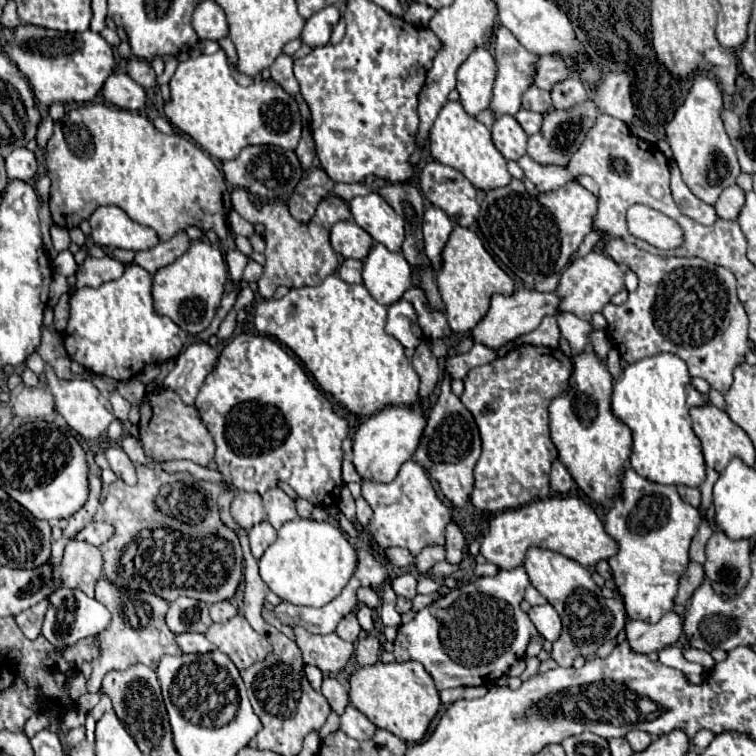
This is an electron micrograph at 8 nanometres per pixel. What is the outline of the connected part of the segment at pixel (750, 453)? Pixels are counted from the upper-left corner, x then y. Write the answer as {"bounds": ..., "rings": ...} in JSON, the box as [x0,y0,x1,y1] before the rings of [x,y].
{"bounds":[689,402,755,472],"rings":[[[711,402],[703,404],[703,406],[693,406],[689,410],[691,418],[693,418],[693,430],[699,436],[701,444],[703,444],[703,454],[705,454],[705,462],[707,466],[713,466],[717,472],[723,472],[723,468],[729,464],[729,460],[733,456],[739,456],[747,466],[755,464],[755,448],[753,442],[749,440],[749,436],[743,432],[743,428],[739,428],[725,410],[719,410],[717,406],[713,406]]]}

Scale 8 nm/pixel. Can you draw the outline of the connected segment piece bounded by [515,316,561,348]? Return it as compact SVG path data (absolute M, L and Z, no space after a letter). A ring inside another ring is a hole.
M545 316L541 326L529 334L523 334L521 338L515 340L515 344L531 344L531 346L549 346L555 348L559 340L559 326L555 316Z

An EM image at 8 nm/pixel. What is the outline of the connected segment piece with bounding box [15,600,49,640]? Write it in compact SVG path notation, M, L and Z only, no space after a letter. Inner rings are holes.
M39 602L37 606L31 606L29 610L23 610L15 620L21 628L21 632L29 638L29 640L35 640L39 636L39 630L41 630L41 622L43 622L43 616L45 616L45 610L47 610L49 602Z

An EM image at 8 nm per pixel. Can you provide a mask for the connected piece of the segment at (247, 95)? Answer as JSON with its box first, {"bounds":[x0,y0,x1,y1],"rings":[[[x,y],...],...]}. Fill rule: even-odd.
{"bounds":[165,50,302,162],"rings":[[[223,50],[179,62],[169,88],[171,102],[165,104],[165,116],[169,122],[181,132],[189,134],[205,152],[219,158],[221,162],[237,158],[239,152],[251,144],[273,144],[285,150],[295,150],[299,143],[302,124],[299,116],[293,116],[297,104],[294,97],[272,80],[261,80],[247,88],[239,86],[229,72],[229,62]],[[285,97],[288,99],[293,124],[285,132],[275,132],[269,124],[265,124],[265,104],[271,106],[275,101],[284,102]]]}

